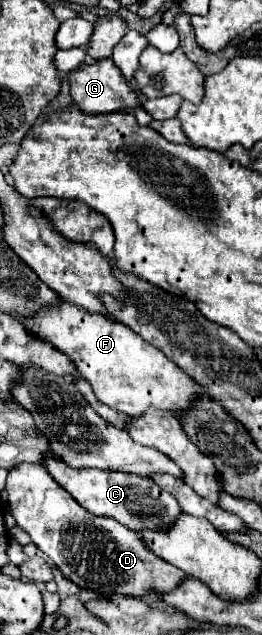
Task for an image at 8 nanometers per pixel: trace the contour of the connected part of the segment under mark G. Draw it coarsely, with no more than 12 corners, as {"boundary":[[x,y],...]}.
{"boundary":[[110,58],[70,72],[86,114],[140,106]]}

